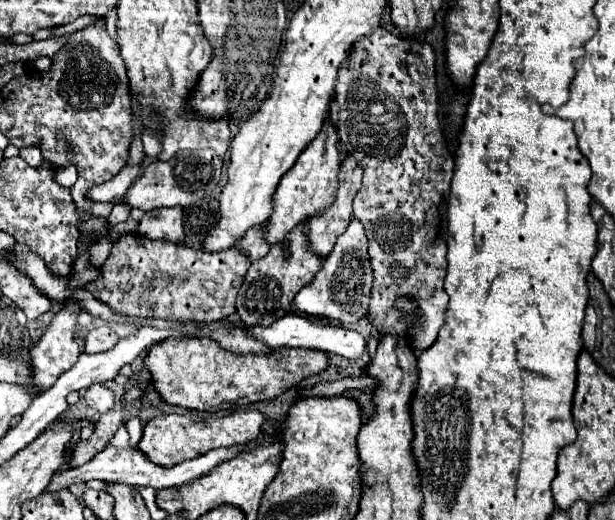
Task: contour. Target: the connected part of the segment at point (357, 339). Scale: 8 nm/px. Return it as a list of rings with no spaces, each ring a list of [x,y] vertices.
[[[286,315],[282,319],[278,319],[278,323],[270,325],[270,327],[246,327],[246,331],[250,331],[250,335],[258,335],[264,343],[270,343],[270,347],[306,347],[306,349],[320,349],[320,351],[328,351],[328,353],[336,353],[342,355],[346,359],[358,359],[364,349],[366,349],[366,341],[360,333],[352,331],[352,329],[342,329],[342,327],[332,327],[332,325],[318,325],[306,317],[298,317],[298,315]]]

